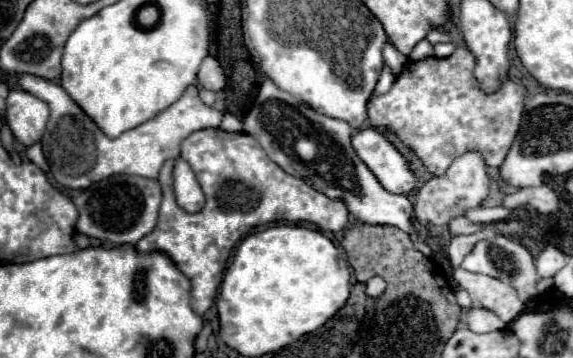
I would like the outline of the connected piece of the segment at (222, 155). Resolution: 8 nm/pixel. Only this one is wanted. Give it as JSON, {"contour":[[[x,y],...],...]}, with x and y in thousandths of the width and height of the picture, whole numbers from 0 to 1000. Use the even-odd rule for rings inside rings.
{"contour":[[[353,360],[318,394],[318,444],[335,461],[342,500],[360,539],[360,573],[353,589],[332,601],[307,573],[300,534],[300,466],[304,444],[293,444],[279,472],[283,573],[272,640],[241,673],[244,707],[279,701],[290,707],[311,757],[318,757],[332,791],[332,858],[339,874],[356,880],[380,818],[394,729],[412,679],[429,662],[443,634],[478,617],[534,617],[555,628],[562,645],[597,645],[607,628],[607,578],[597,556],[572,556],[558,534],[548,534],[534,506],[499,489],[454,411],[454,399],[429,372],[398,372],[387,360]]]}

